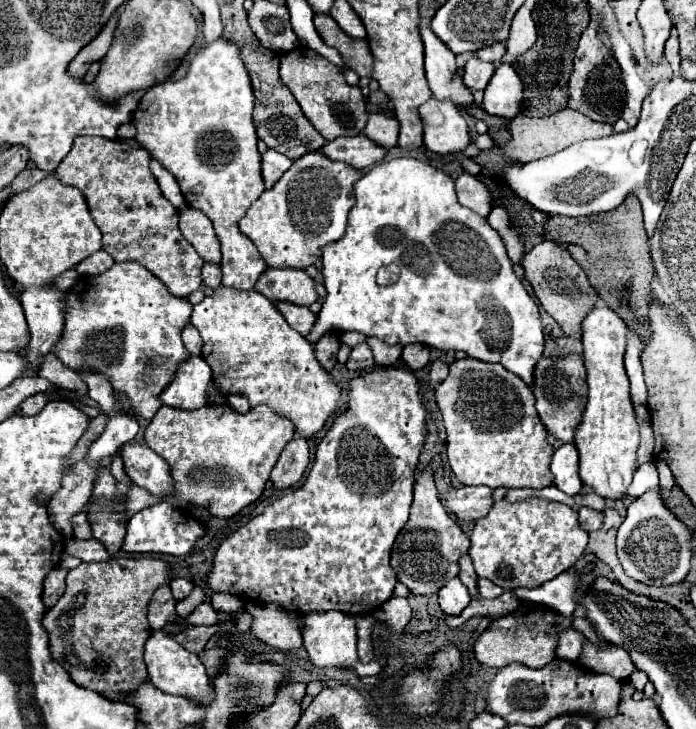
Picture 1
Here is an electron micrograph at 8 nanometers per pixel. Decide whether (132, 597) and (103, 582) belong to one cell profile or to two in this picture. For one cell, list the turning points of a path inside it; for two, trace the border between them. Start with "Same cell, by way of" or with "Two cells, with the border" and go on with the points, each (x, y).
Same cell, by way of (108, 588)

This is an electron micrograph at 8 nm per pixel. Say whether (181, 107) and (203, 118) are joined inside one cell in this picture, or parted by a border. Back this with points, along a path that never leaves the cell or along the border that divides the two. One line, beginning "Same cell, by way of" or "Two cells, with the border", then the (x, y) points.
Same cell, by way of (183, 112)

